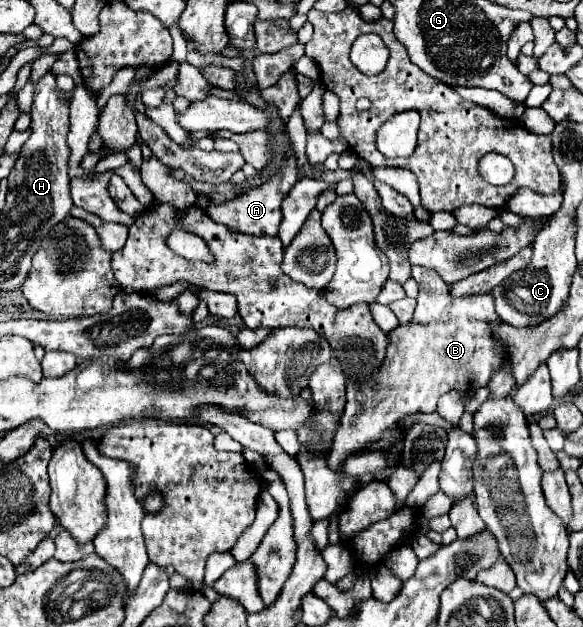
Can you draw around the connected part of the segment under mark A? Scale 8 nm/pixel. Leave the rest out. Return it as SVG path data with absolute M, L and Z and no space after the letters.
M290 144L290 150L286 152L286 156L282 158L280 168L260 186L250 186L244 192L236 194L232 200L226 200L222 204L210 204L208 206L208 214L212 220L222 222L226 226L230 226L232 230L244 232L244 234L254 234L254 236L276 236L278 234L278 226L282 220L282 212L280 212L280 204L282 200L288 196L290 188L294 186L298 176L298 166L296 166L296 152Z

